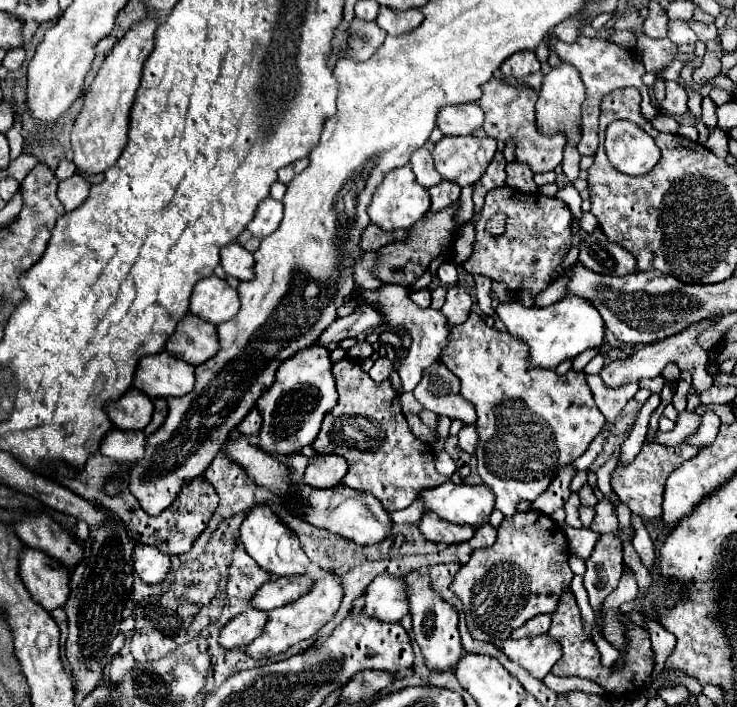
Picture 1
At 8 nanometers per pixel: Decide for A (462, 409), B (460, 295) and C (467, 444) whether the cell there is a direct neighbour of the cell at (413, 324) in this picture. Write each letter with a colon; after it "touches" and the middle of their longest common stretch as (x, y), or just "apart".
A: touches (422, 372)
B: touches (446, 317)
C: apart

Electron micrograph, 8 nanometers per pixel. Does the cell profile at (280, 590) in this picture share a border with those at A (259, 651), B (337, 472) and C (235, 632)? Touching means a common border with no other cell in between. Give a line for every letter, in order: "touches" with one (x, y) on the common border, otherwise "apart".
A: touches (294, 600)
B: apart
C: touches (260, 609)

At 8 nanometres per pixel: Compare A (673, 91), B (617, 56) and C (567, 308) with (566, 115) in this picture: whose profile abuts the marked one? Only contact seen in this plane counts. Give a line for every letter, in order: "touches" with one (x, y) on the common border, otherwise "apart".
A: apart
B: touches (584, 98)
C: apart

